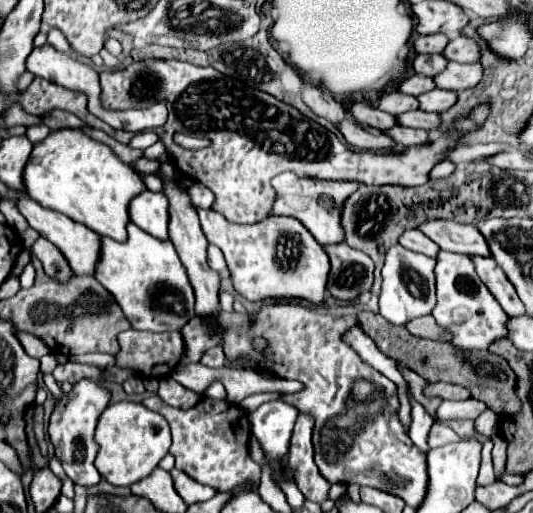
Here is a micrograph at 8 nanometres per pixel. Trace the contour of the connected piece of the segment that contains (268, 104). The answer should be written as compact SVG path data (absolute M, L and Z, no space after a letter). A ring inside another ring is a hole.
M144 58L120 70L100 72L100 84L102 102L112 110L152 106L166 100L168 122L156 132L172 158L176 158L176 168L184 176L194 176L196 182L208 186L216 194L216 204L212 208L234 224L254 224L270 214L276 200L270 180L286 170L322 180L358 180L374 186L422 186L430 180L430 170L448 156L464 134L480 128L490 112L488 104L478 104L468 116L460 116L454 122L456 134L446 134L424 146L404 148L402 152L376 154L350 150L334 132L304 114L300 118L296 108L210 66L202 68L182 60ZM176 132L206 138L210 140L210 146L198 150L182 148L174 142ZM278 142L284 144L284 154L276 152L274 144Z

